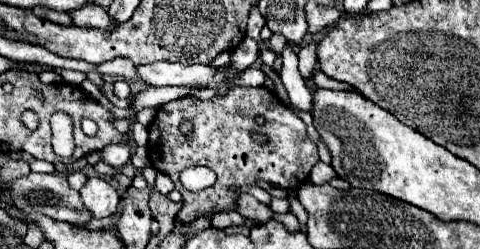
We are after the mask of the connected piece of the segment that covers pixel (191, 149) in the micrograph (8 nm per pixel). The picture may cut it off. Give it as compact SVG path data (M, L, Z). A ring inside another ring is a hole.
M232 87L226 97L216 95L208 101L202 101L196 97L184 97L184 99L170 101L158 109L152 125L148 127L148 135L150 135L148 137L148 157L150 157L152 167L160 173L166 173L174 181L176 189L182 193L182 209L178 213L178 221L182 221L182 223L190 223L196 217L212 217L218 211L234 211L234 201L238 199L240 193L230 191L230 187L256 185L256 179L268 181L268 183L278 185L282 189L296 189L298 185L308 181L312 167L320 161L318 151L316 151L316 143L312 143L312 139L308 137L304 121L292 109L288 109L274 93L270 93L266 87ZM256 115L262 115L266 119L266 123L262 127L256 125L256 121L254 121ZM182 121L192 123L190 135L182 135L182 131L180 131ZM252 131L268 135L270 143L258 145L250 137ZM194 165L204 165L204 167L214 169L214 173L218 177L214 187L202 189L202 191L188 191L182 187L182 183L178 179L180 171L186 167L194 167Z

